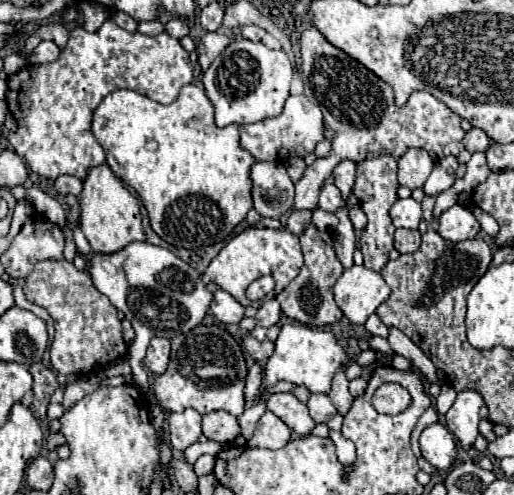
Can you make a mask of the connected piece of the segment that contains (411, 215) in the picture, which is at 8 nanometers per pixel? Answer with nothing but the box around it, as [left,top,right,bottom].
[391,198,423,230]

